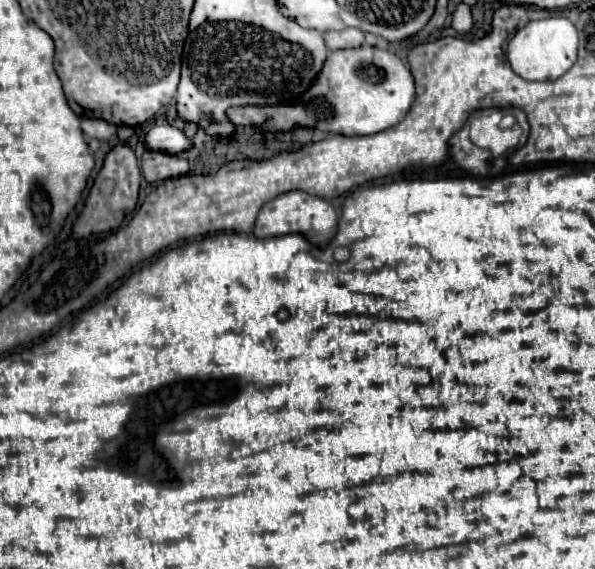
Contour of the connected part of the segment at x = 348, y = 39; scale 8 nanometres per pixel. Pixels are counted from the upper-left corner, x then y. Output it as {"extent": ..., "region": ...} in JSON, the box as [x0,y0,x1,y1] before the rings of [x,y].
{"extent":[324,28,364,50],"region":[[[344,28],[344,30],[332,30],[324,34],[324,42],[328,50],[338,48],[354,48],[364,44],[364,32],[358,28]]]}

